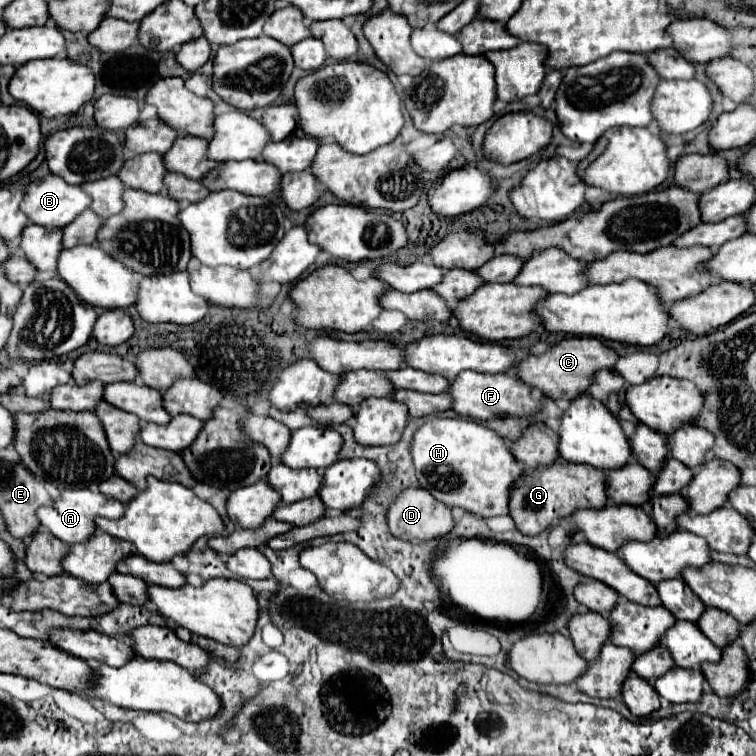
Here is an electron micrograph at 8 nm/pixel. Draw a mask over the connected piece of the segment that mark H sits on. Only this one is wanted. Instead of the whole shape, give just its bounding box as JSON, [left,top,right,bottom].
[410,417,524,517]

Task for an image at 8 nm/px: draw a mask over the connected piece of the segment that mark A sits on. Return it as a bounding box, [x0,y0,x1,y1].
[36,489,124,543]

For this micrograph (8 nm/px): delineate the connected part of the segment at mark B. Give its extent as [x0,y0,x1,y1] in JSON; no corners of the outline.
[22,175,92,227]

